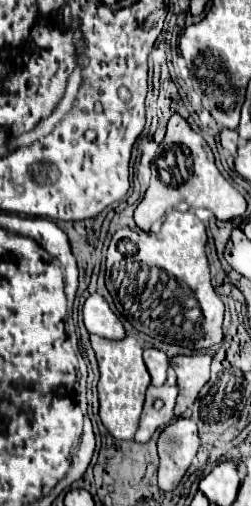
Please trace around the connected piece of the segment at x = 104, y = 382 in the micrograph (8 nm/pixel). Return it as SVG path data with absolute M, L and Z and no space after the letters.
M91 335L91 345L97 355L99 363L99 417L105 425L105 429L119 441L131 441L135 437L135 431L139 429L139 415L143 411L145 403L145 391L151 383L151 377L147 373L147 367L143 363L143 349L137 343L135 337L125 337L121 341L103 339L97 335Z

